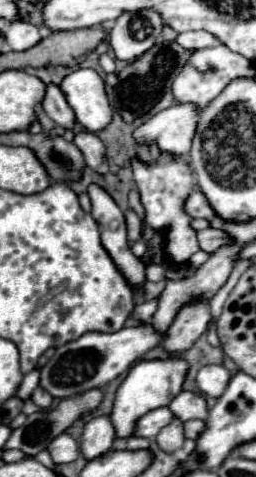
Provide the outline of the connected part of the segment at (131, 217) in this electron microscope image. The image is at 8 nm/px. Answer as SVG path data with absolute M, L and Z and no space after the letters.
M132 209L126 211L126 225L128 225L128 239L132 243L140 241L140 237L142 237L142 221Z

